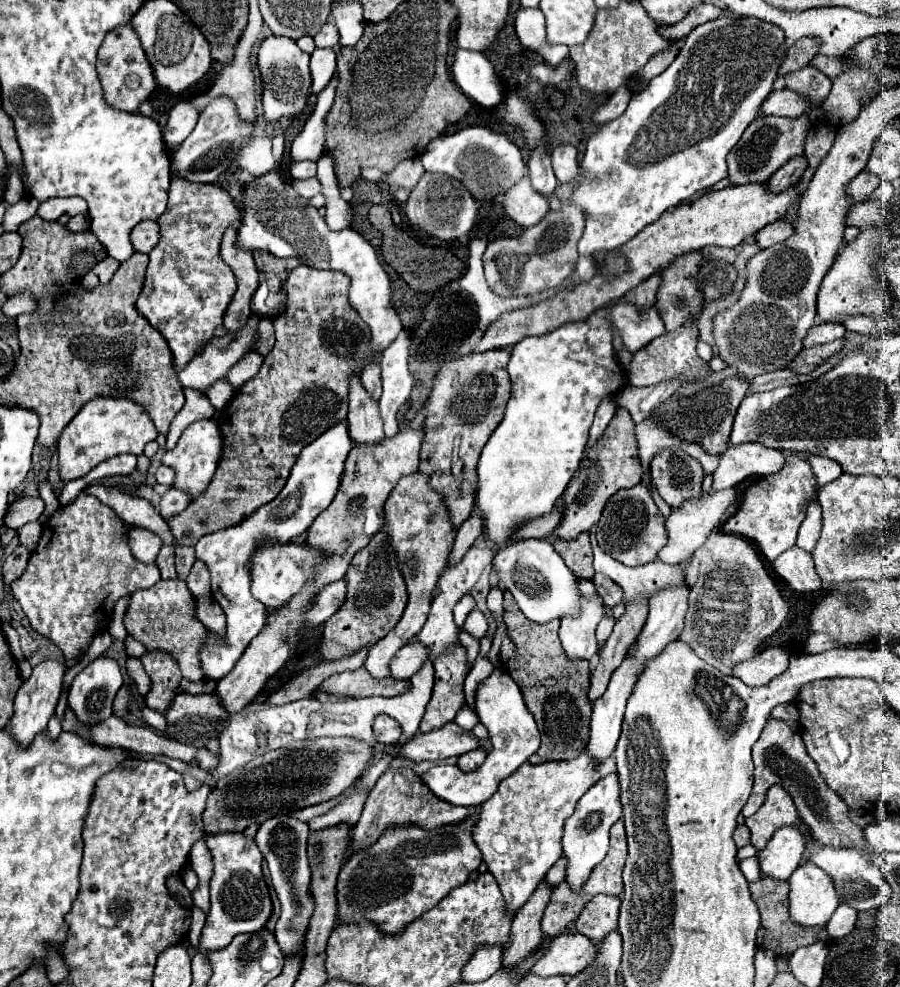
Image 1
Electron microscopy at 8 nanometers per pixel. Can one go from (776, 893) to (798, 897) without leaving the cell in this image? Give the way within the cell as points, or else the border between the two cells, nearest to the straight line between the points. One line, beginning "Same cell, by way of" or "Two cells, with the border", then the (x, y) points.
Two cells, with the border (788, 881), (790, 885), (788, 900), (790, 903), (789, 913), (791, 919), (795, 921), (795, 923), (798, 923), (799, 925), (809, 927), (822, 927)

